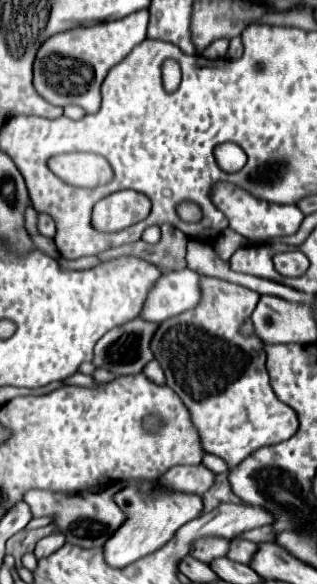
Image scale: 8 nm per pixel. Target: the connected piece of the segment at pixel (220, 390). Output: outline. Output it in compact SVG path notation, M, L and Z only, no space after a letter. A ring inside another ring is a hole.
M201 277L199 283L203 289L199 305L163 321L151 339L151 351L165 371L167 385L191 411L205 451L235 467L255 449L289 439L297 432L299 421L269 385L263 343L239 333L241 323L253 313L259 293L213 277Z

